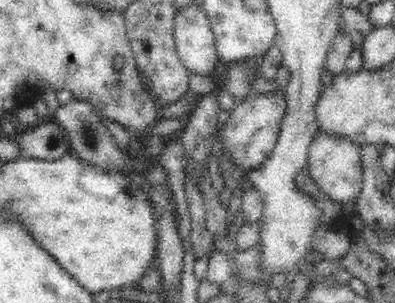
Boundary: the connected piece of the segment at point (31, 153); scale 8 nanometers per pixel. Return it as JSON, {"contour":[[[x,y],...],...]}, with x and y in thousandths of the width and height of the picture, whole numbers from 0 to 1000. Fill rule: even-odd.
{"contour":[[[147,403],[86,416],[71,429],[46,429],[41,469],[51,482],[56,521],[81,528],[147,528],[172,502],[172,462]]]}

